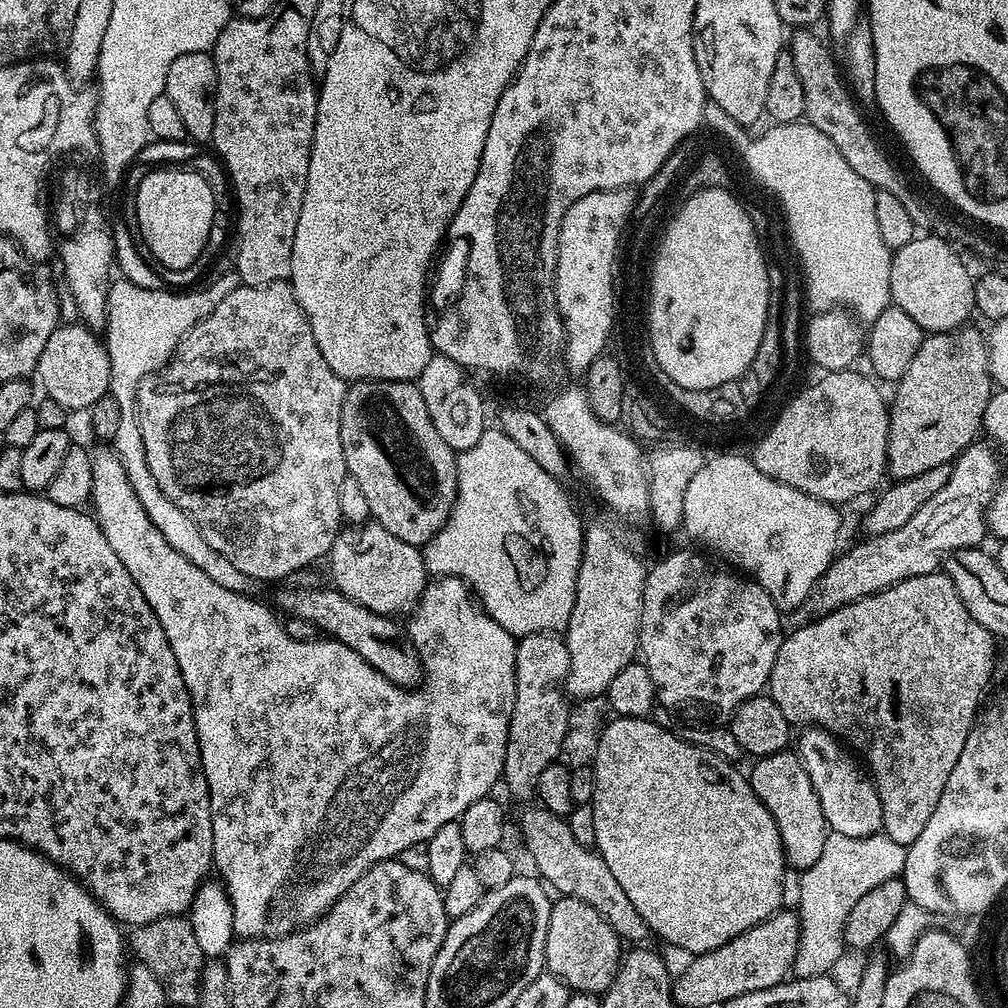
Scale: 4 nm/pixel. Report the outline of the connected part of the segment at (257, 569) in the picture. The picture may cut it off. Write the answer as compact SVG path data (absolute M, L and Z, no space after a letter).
M288 280L270 282L266 286L243 285L234 289L204 320L185 334L176 348L172 359L160 369L143 380L136 391L136 417L142 430L142 446L146 450L146 462L150 466L150 474L154 474L154 482L187 514L202 530L202 538L222 554L222 558L230 558L230 562L249 581L251 580L284 580L295 572L303 570L307 564L315 560L323 561L329 555L342 531L340 525L340 487L346 484L346 469L342 454L342 406L348 393L349 385L330 366L326 366L326 358L322 358L322 350L318 350L318 342L314 342L314 330L310 330L310 322L298 306L298 298L294 294Z

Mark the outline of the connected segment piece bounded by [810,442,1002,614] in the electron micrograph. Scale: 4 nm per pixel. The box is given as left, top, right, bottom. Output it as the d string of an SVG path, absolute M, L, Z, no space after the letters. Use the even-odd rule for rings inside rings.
M983 443L970 445L956 457L950 482L946 482L946 486L942 486L942 490L938 490L938 494L934 494L934 498L930 498L930 502L926 502L926 506L922 506L906 526L898 526L898 530L890 530L890 534L868 536L849 552L841 551L837 555L810 596L810 604L817 608L817 613L833 612L835 608L853 604L863 596L872 596L906 578L935 572L951 552L985 543L988 501L999 485L1002 469L994 454L996 452Z

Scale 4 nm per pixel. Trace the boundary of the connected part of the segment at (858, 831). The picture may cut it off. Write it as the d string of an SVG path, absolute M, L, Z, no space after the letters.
M814 727L801 732L804 733L800 736L798 755L806 766L806 774L810 774L810 782L814 782L814 790L818 794L818 802L822 802L822 814L829 829L838 834L846 834L846 838L877 835L884 826L882 802L869 773L861 767L857 757L831 732Z

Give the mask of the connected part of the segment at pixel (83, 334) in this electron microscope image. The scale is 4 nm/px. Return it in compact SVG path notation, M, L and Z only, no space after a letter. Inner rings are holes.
M64 322L50 334L42 358L38 358L35 375L40 376L44 387L43 395L49 400L58 402L63 408L91 409L98 398L109 395L112 379L110 378L110 358L105 341L100 340L93 329L80 322Z

